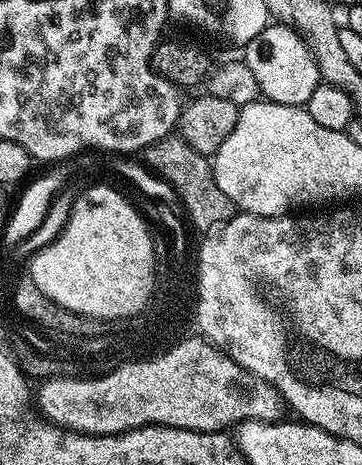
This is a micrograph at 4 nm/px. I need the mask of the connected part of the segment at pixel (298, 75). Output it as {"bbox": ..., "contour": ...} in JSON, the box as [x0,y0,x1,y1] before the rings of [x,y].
{"bbox":[241,23,321,107],"contour":[[[268,23],[267,28],[257,34],[257,38],[245,45],[241,58],[257,82],[260,97],[281,106],[304,107],[309,102],[309,94],[313,94],[313,90],[317,90],[321,83],[310,46],[288,24]]]}

